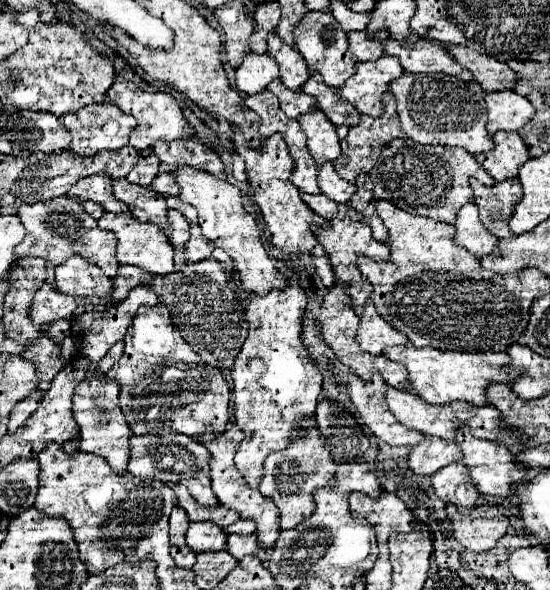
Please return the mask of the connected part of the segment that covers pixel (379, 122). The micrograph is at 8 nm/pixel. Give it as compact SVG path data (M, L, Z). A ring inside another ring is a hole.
M385 93L383 103L385 103L385 109L383 109L383 113L379 117L361 115L361 121L355 127L349 127L349 135L341 141L341 155L333 161L333 165L335 165L335 171L339 173L339 177L347 179L349 183L355 183L355 177L359 173L369 173L373 169L373 165L379 159L381 147L385 147L385 143L389 143L395 137L405 137L405 133L403 133L403 129L399 125L393 95Z

